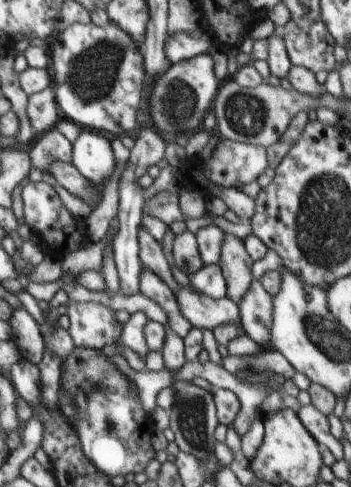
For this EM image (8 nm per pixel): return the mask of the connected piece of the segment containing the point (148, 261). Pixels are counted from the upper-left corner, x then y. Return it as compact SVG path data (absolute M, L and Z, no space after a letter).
M139 227L137 239L139 242L139 257L144 268L153 270L159 277L162 277L166 281L166 284L169 284L174 294L176 294L180 285L172 277L172 271L170 271L170 266L164 257L161 242L158 242L143 227Z

